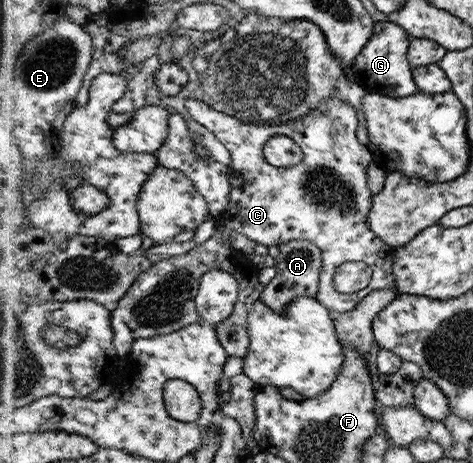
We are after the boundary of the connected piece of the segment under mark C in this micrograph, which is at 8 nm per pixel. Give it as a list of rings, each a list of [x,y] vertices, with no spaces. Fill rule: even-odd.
[[[330,97],[310,115],[280,125],[256,125],[256,123],[242,121],[238,117],[232,117],[232,114],[218,111],[200,98],[190,98],[186,106],[193,115],[193,119],[203,128],[214,132],[216,137],[228,146],[233,155],[231,179],[234,191],[231,193],[231,203],[228,204],[226,213],[218,217],[219,222],[224,225],[224,232],[217,235],[224,241],[224,245],[234,247],[232,233],[242,233],[252,241],[265,244],[267,247],[280,245],[290,240],[308,240],[315,243],[322,250],[323,273],[319,277],[319,293],[314,298],[332,312],[351,312],[372,292],[391,288],[396,290],[395,284],[398,283],[398,279],[394,274],[395,249],[389,246],[375,230],[372,230],[367,221],[374,204],[372,193],[368,189],[368,168],[373,153],[371,149],[364,147],[362,142],[356,141],[358,117],[356,117],[354,106],[348,105],[340,97],[334,97],[334,99]],[[279,134],[291,137],[303,149],[305,156],[302,164],[282,168],[273,167],[267,163],[262,149],[266,147],[267,140]],[[347,261],[364,261],[372,267],[373,274],[366,288],[343,294],[334,288],[332,279],[336,267],[340,267]]]

